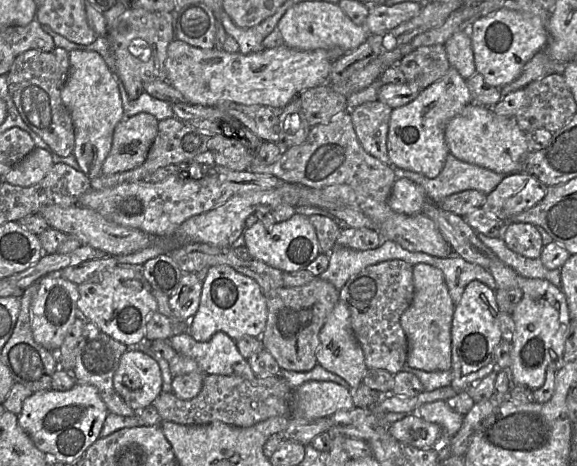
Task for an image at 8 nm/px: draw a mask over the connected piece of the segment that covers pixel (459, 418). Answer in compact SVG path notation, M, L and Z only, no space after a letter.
M444 400L423 403L413 414L428 422L437 423L442 428L440 443L450 441L463 423L463 415L451 409Z

